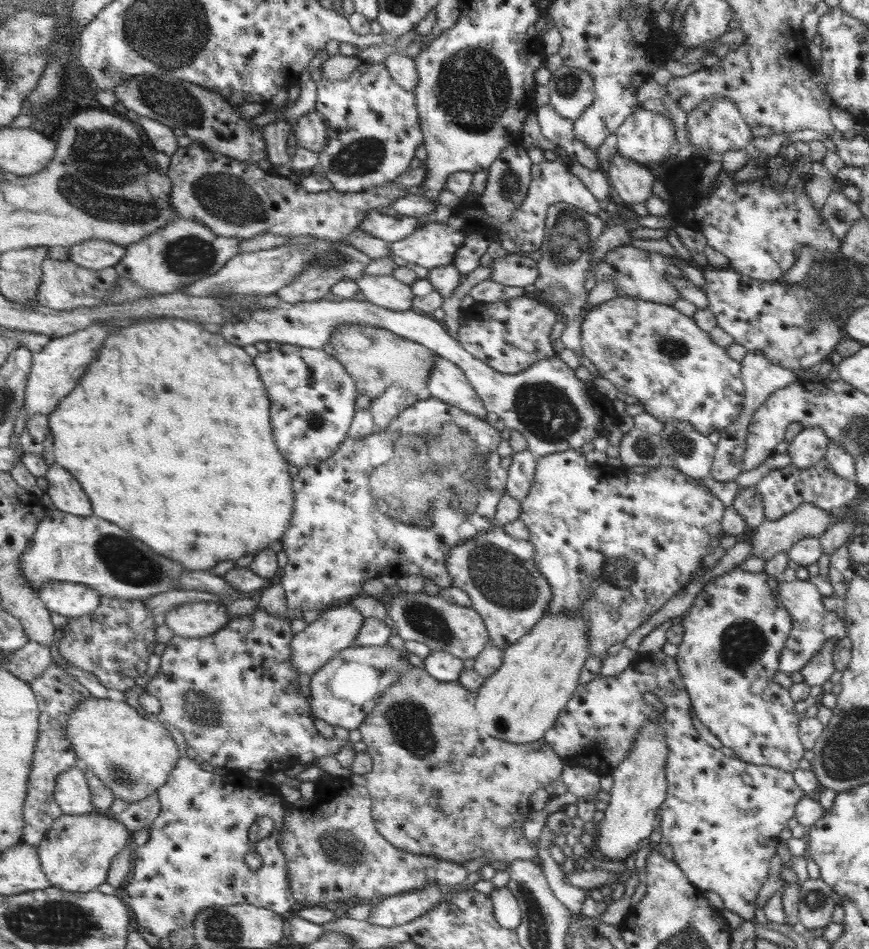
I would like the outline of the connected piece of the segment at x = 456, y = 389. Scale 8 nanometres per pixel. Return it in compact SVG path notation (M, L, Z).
M435 354L435 370L429 378L429 390L433 398L441 398L449 404L455 404L467 412L475 412L479 418L487 416L487 406L483 404L479 392L475 386L471 386L471 380L467 374L449 358L443 358L441 354Z

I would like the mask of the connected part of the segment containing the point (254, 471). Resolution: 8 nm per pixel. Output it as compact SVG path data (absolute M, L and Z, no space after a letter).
M169 318L169 320L163 320L163 322L153 322L153 320L143 320L145 324L123 324L123 330L117 334L117 336L111 336L111 344L107 346L107 350L99 352L99 358L97 362L91 366L91 370L87 370L87 374L83 376L81 384L71 392L71 396L63 398L63 402L59 404L59 410L55 410L49 418L51 418L51 432L53 432L53 438L55 438L55 460L59 460L67 470L73 470L71 474L75 474L75 478L79 478L79 482L83 482L83 488L87 490L87 496L91 498L93 506L95 506L95 514L99 518L107 518L109 522L115 522L117 526L123 526L125 530L133 532L139 540L145 540L147 546L151 546L155 552L167 556L167 558L173 558L173 560L179 560L183 562L187 568L191 568L191 572L209 572L209 568L217 566L217 562L227 562L227 558L231 558L233 562L239 560L239 558L247 558L249 554L259 554L267 548L271 548L271 544L275 542L281 542L283 536L291 530L291 524L293 524L293 518L295 518L295 500L297 500L297 490L295 490L295 476L291 476L289 472L289 460L283 456L283 452L279 450L279 444L275 440L275 426L273 426L273 418L271 418L271 396L267 392L267 384L263 382L263 376L259 374L259 366L255 366L255 358L251 358L243 346L237 346L237 344L231 344L227 342L227 338L223 338L223 334L219 332L207 332L207 330L201 330L197 326L197 322L191 322L191 320L179 320L179 318Z

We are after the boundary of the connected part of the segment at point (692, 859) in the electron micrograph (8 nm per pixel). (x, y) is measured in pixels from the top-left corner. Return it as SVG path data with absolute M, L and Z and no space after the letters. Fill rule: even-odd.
M663 652L639 654L639 658L633 660L627 668L623 668L619 674L615 674L615 676L597 674L593 680L589 680L589 682L585 682L585 684L579 684L579 688L575 690L575 698L571 698L571 702L567 704L567 708L561 712L557 726L551 728L551 730L547 732L545 742L547 742L551 748L555 748L555 752L563 758L565 766L571 766L571 768L585 768L585 770L589 770L589 772L593 772L593 774L597 774L597 776L601 778L601 776L605 776L605 774L611 776L613 770L615 770L615 766L619 766L625 758L629 758L629 754L631 754L631 750L633 750L637 738L641 736L641 732L645 730L647 724L655 724L657 728L661 728L661 732L663 732L663 744L665 744L665 748L667 748L667 756L665 756L665 782L667 782L667 786L665 786L665 800L663 800L663 804L661 804L661 808L659 808L659 812L657 812L657 820L659 820L657 826L659 826L661 840L667 842L667 844L673 848L673 852L675 852L675 854L673 854L673 862L683 870L685 878L697 888L697 892L703 894L705 890L711 890L711 892L719 894L719 898L723 900L723 906L725 906L727 910L733 910L735 914L743 916L745 922L749 922L749 920L753 920L753 908L755 908L755 900L757 900L757 890L759 890L759 886L761 886L761 884L765 882L765 878L767 878L769 858L771 858L771 854L777 852L777 846L779 846L779 838L777 838L777 836L779 836L779 832L781 832L783 828L787 828L787 820L795 816L795 804L797 804L799 798L803 798L805 794L803 794L803 792L799 790L799 786L795 784L795 778L793 778L791 772L779 770L779 768L773 768L773 766L755 766L755 764L743 762L743 760L739 760L739 758L727 758L727 756L723 756L719 750L715 750L715 748L711 748L709 744L705 744L705 742L699 738L699 734L695 732L693 724L691 724L691 710L693 710L693 706L691 706L689 694L687 694L685 688L683 688L683 680L681 680L679 668L677 668L677 664L675 664L675 658L665 656ZM645 692L655 694L655 696L663 702L663 706L665 706L665 712L663 712L663 714L657 714L655 708L647 706L647 704L641 700L641 696L643 696Z

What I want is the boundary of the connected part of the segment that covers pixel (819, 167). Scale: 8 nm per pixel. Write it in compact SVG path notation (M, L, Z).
M813 162L811 172L809 172L807 180L805 180L805 194L813 204L813 210L815 210L817 218L819 218L819 226L825 226L827 230L829 230L829 226L827 226L823 214L821 214L821 208L823 208L827 196L835 190L833 180L835 178L827 172L827 168L821 162Z

